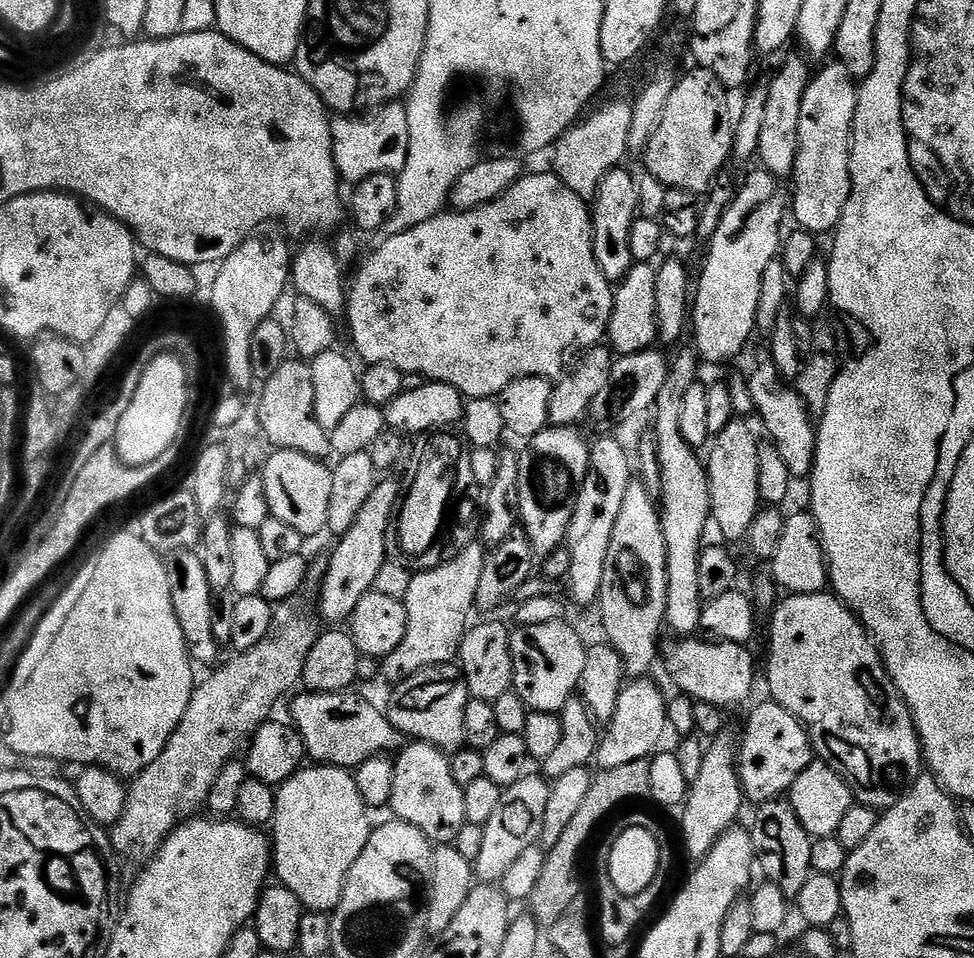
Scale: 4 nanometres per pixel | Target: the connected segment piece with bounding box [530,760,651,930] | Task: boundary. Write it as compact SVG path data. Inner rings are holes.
M639 760L638 762L629 762L626 766L609 768L601 771L592 781L590 794L586 794L586 802L578 810L566 826L566 831L562 838L553 848L547 849L542 874L538 877L538 886L534 886L534 894L530 901L531 911L537 920L540 921L540 927L544 930L551 930L554 922L570 910L570 906L575 900L581 899L580 892L580 855L584 852L584 847L588 844L588 839L592 836L592 831L600 824L600 819L607 812L612 812L619 806L623 800L636 800L639 796L647 797L650 793L650 768L651 763L648 760Z

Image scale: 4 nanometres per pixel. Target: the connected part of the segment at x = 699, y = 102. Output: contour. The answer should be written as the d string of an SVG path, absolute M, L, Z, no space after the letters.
M699 66L693 67L693 72L688 72L677 79L674 94L666 102L666 111L662 113L662 122L658 122L658 130L650 138L647 150L642 154L642 160L648 167L648 172L664 184L665 189L677 188L697 194L707 193L717 176L725 171L732 154L732 134L734 131L733 113L728 113L728 104L724 101L726 89L723 84L710 74L710 70Z

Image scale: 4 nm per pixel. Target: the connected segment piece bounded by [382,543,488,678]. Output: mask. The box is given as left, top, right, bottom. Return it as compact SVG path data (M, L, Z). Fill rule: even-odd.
M468 544L465 548L463 545L444 563L413 575L410 590L406 590L403 599L406 606L406 634L402 642L398 642L398 650L383 657L382 672L385 677L407 678L423 668L451 664L457 659L464 634L470 627L468 615L476 608L478 582L482 582L482 570L488 561L485 545L480 544Z

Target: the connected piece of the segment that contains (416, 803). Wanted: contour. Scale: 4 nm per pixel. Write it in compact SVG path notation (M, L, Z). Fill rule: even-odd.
M412 742L395 757L395 761L391 815L422 830L422 834L433 845L453 843L458 834L462 834L462 826L468 823L468 819L464 787L454 782L451 759L441 748L432 744Z

